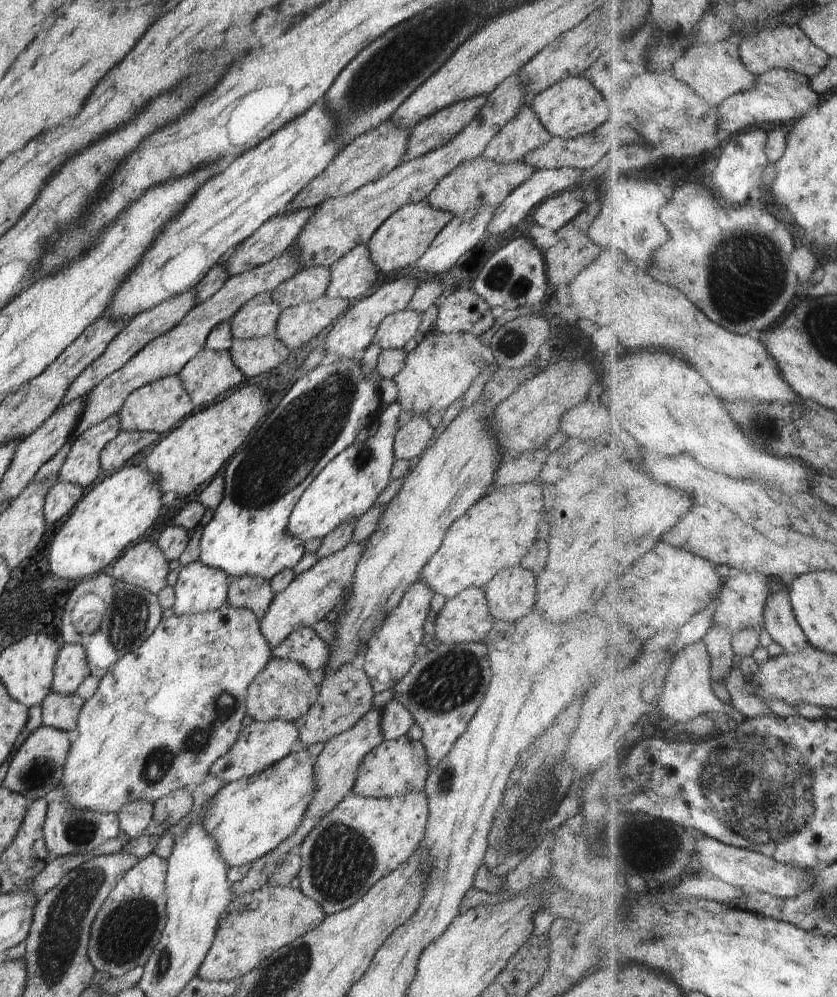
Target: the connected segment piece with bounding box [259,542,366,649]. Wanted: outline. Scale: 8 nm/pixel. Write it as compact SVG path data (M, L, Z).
M350 542L343 550L320 559L319 562L303 574L296 575L292 583L284 592L273 596L272 604L266 616L259 622L260 632L266 638L268 646L274 649L298 628L312 627L324 620L328 612L332 611L338 602L346 599L344 589L352 588L354 570L360 562L366 542Z

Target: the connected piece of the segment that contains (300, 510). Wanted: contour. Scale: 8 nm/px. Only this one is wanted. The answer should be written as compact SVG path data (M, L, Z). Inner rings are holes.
M397 403L386 405L377 420L374 436L355 442L346 451L338 454L326 468L316 476L298 500L289 519L288 534L304 542L322 540L342 522L364 516L385 488L392 482L391 469L395 462L394 442L398 429L398 417L401 412Z

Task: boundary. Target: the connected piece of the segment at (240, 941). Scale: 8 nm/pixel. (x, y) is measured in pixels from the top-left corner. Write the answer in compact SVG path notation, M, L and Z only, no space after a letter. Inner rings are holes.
M265 885L260 890L234 898L218 920L218 930L212 948L198 970L197 976L206 981L238 980L258 967L276 950L290 945L324 922L322 906L302 894L299 889Z

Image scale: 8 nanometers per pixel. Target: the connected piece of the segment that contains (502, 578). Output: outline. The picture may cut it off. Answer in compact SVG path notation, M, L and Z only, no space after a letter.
M506 568L496 574L484 588L487 606L498 620L514 622L532 612L536 602L536 580L526 568Z

